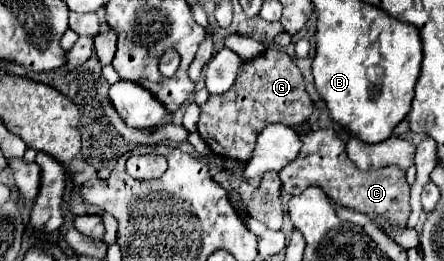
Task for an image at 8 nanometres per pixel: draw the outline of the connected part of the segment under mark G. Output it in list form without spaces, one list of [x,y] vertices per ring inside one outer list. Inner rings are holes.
[[[265,49],[261,55],[245,61],[237,73],[233,87],[223,95],[211,95],[201,105],[197,131],[215,155],[247,161],[255,147],[255,137],[271,123],[289,127],[309,119],[313,101],[305,91],[305,83],[293,57],[281,49]]]

